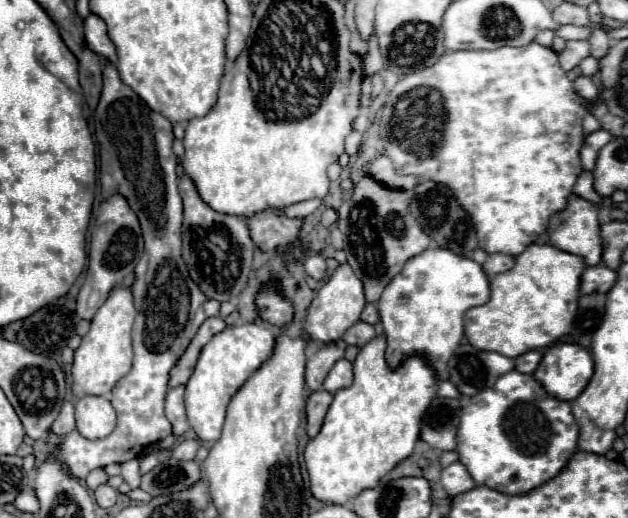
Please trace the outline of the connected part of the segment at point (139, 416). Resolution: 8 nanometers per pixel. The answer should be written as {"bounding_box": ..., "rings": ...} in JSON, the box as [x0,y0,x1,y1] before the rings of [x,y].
{"bounding_box":[59,64,219,480],"rings":[[[105,64],[103,92],[93,116],[101,160],[101,194],[103,200],[111,198],[113,194],[121,194],[127,200],[129,208],[139,218],[145,254],[143,262],[139,262],[135,268],[135,280],[131,284],[137,308],[137,318],[133,324],[133,368],[111,392],[111,406],[117,412],[117,426],[107,438],[95,442],[85,442],[85,438],[73,430],[59,448],[69,472],[81,480],[85,480],[95,468],[137,458],[145,446],[171,434],[171,424],[163,412],[169,370],[181,358],[199,326],[207,320],[207,312],[209,316],[219,316],[219,304],[217,312],[211,312],[211,300],[189,278],[189,270],[183,260],[183,204],[177,190],[177,156],[171,150],[171,122],[145,106],[147,104],[121,82],[115,64]]]}

